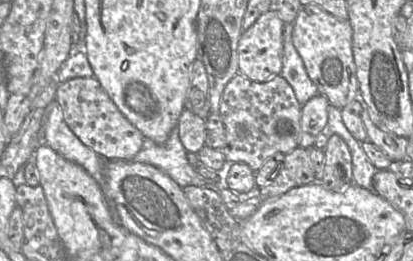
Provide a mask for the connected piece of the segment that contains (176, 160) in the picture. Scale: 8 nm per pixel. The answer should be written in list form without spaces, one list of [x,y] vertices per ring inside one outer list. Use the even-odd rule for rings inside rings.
[[[176,126],[163,145],[158,145],[150,139],[144,139],[141,150],[132,160],[161,169],[181,188],[197,186],[219,192],[216,181],[204,179],[190,165],[187,153]]]

